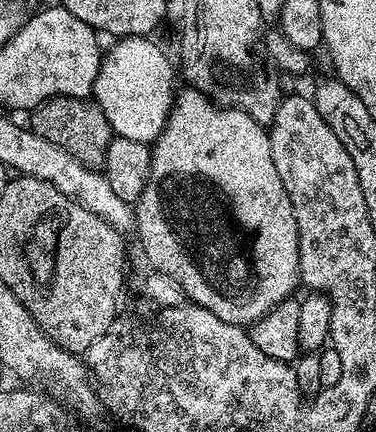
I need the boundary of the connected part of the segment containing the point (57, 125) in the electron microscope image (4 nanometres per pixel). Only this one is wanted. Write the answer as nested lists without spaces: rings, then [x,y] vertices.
[[[60,94],[58,98],[49,98],[33,107],[28,118],[28,129],[34,134],[43,136],[43,140],[51,140],[51,144],[59,144],[63,152],[71,152],[71,156],[75,156],[79,164],[92,170],[101,170],[104,167],[107,160],[107,148],[115,135],[107,116],[103,116],[96,101]]]

